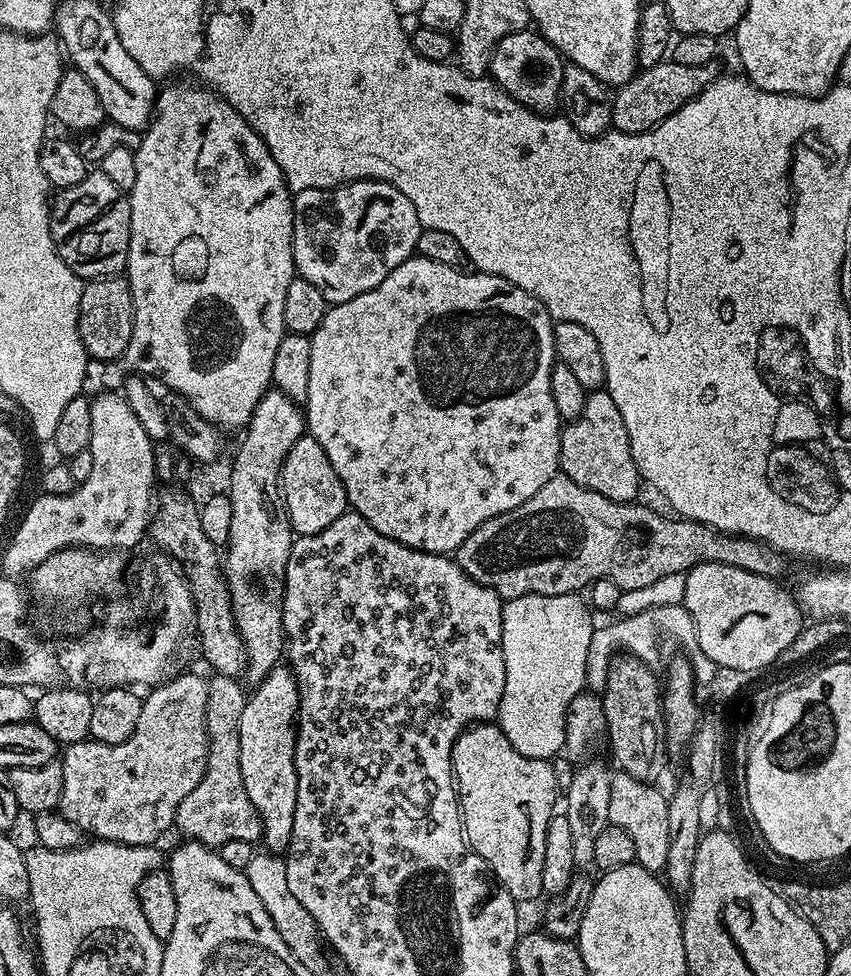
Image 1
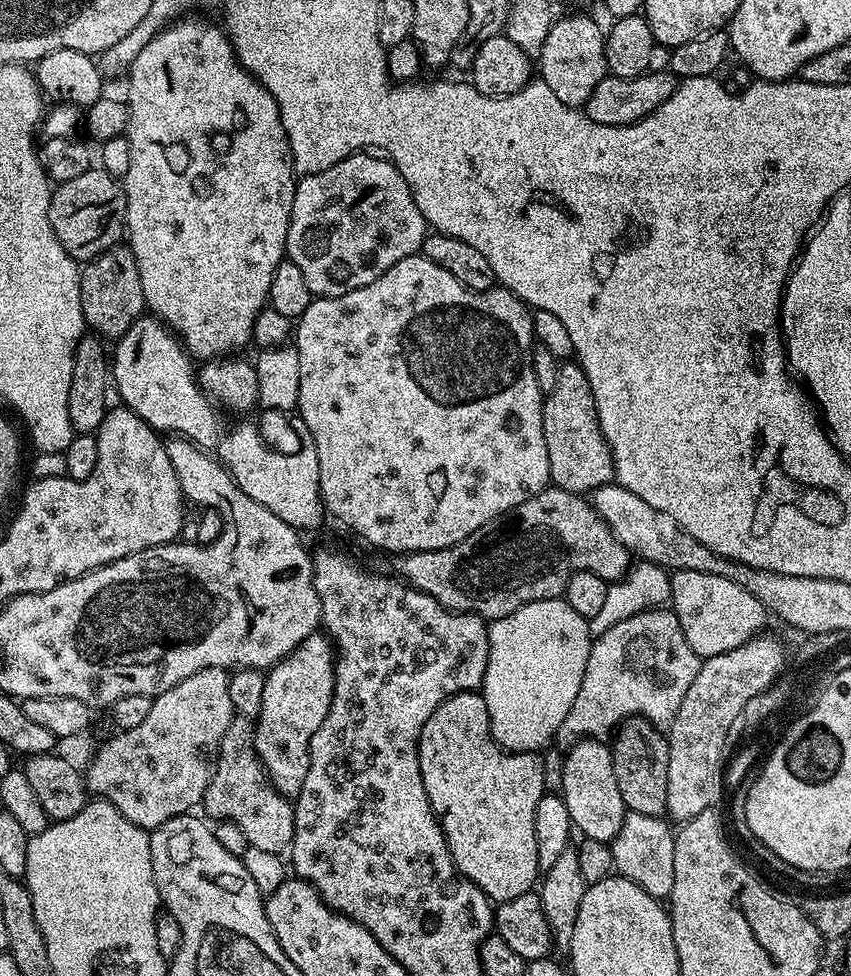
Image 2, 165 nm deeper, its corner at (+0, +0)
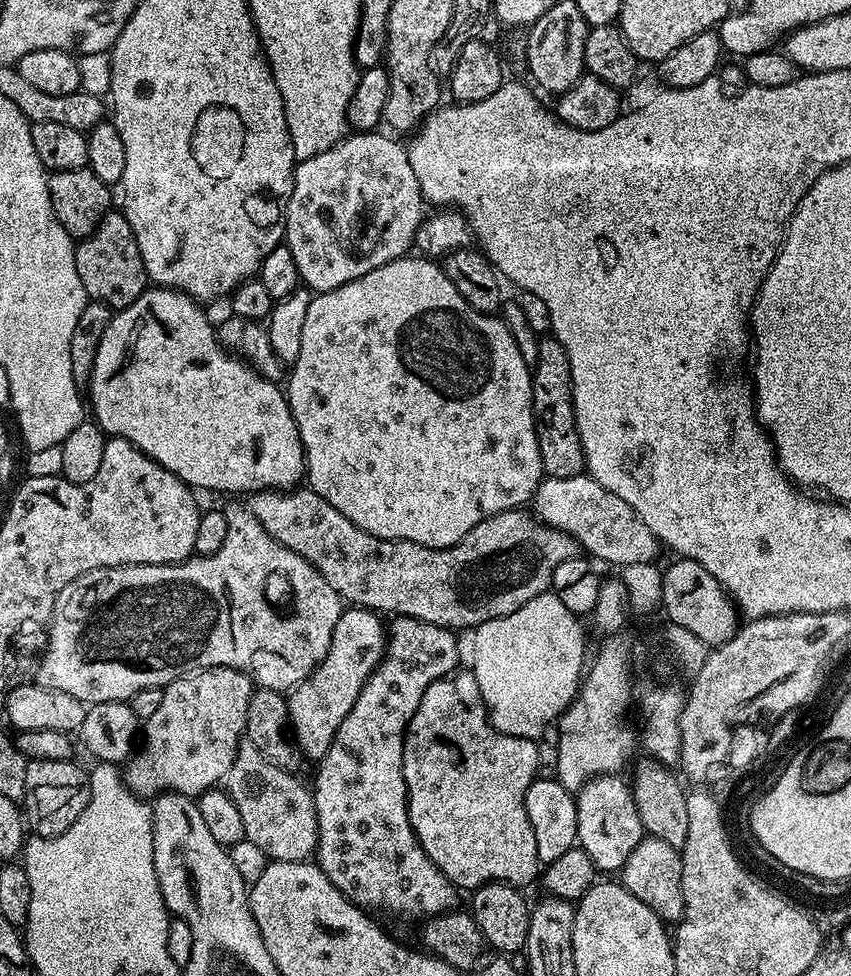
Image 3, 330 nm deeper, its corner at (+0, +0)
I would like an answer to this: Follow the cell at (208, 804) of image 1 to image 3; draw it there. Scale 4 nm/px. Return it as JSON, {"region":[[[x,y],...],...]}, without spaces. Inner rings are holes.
{"region":[[[247,742],[241,743],[228,771],[226,791],[230,798],[234,798],[238,814],[242,814],[242,826],[246,826],[244,839],[254,842],[254,846],[258,846],[258,850],[262,850],[262,854],[269,860],[294,862],[309,859],[315,853],[318,842],[318,818],[309,785],[304,785],[300,778],[299,775],[282,770],[268,762],[266,758],[262,758],[256,747]]]}

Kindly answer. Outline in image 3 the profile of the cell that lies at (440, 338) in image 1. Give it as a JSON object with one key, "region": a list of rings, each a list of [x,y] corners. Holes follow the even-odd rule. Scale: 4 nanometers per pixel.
{"region":[[[412,255],[386,262],[370,270],[370,274],[346,282],[346,286],[313,295],[306,323],[302,325],[302,350],[298,350],[298,358],[286,376],[286,395],[302,438],[307,487],[326,498],[338,514],[350,518],[366,534],[383,540],[414,542],[427,548],[449,548],[466,538],[478,522],[511,508],[523,509],[536,495],[545,474],[532,417],[532,374],[526,362],[522,362],[510,330],[499,315],[471,308],[466,298],[454,290],[454,282],[446,278],[443,267],[435,259]]]}

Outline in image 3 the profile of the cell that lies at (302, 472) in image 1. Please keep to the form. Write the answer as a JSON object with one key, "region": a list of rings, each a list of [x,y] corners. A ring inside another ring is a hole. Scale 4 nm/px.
{"region":[[[159,286],[149,287],[146,291],[140,295],[130,306],[119,309],[113,315],[112,321],[106,326],[106,334],[102,334],[102,342],[98,346],[98,354],[94,356],[94,370],[92,371],[92,377],[88,383],[88,390],[90,390],[90,396],[92,398],[92,404],[90,400],[90,412],[94,417],[97,424],[100,428],[106,433],[109,437],[117,436],[123,440],[128,440],[137,448],[142,450],[142,454],[146,454],[154,462],[158,462],[166,470],[170,470],[173,474],[176,475],[180,481],[189,488],[193,490],[201,490],[200,488],[209,488],[212,492],[244,492],[243,494],[251,494],[254,492],[266,492],[269,490],[292,490],[297,487],[305,479],[306,469],[304,466],[304,447],[302,446],[302,438],[298,434],[298,426],[294,422],[292,417],[292,411],[288,405],[288,398],[285,392],[285,389],[281,387],[277,381],[267,380],[264,376],[258,375],[257,372],[253,371],[248,364],[244,363],[238,356],[229,352],[227,348],[221,344],[220,339],[216,336],[216,328],[214,324],[211,324],[208,321],[208,316],[203,312],[201,305],[197,301],[193,300],[191,296],[186,295],[185,292],[178,292],[174,288],[161,288]]]}

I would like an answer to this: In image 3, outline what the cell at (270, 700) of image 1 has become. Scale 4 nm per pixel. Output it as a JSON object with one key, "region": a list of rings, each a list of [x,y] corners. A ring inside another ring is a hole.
{"region":[[[355,606],[345,607],[338,618],[326,658],[311,674],[287,693],[290,735],[305,761],[319,762],[330,750],[342,718],[350,714],[362,686],[372,677],[386,651],[386,624],[377,613]]]}

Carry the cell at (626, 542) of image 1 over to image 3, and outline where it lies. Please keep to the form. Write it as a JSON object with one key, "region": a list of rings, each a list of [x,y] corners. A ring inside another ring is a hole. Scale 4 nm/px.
{"region":[[[300,486],[295,490],[269,490],[251,493],[247,497],[246,507],[252,511],[254,518],[258,518],[258,522],[262,522],[262,526],[266,530],[266,534],[270,534],[270,538],[282,542],[282,546],[294,550],[294,554],[306,558],[306,562],[310,562],[310,566],[314,566],[318,570],[318,574],[322,574],[322,578],[326,578],[326,582],[330,582],[330,586],[334,586],[334,590],[339,594],[341,601],[358,608],[369,609],[377,614],[392,612],[391,615],[393,617],[409,616],[415,620],[421,620],[424,624],[433,624],[439,628],[451,628],[453,630],[468,628],[467,630],[474,630],[482,622],[490,622],[494,618],[502,618],[506,614],[526,606],[526,602],[530,602],[530,598],[538,598],[538,594],[551,589],[554,570],[562,562],[578,556],[578,545],[574,538],[570,538],[566,533],[554,530],[550,526],[541,524],[531,511],[519,508],[511,508],[508,512],[499,512],[482,522],[478,522],[478,526],[474,526],[474,530],[470,530],[470,534],[466,534],[466,538],[462,538],[454,546],[449,548],[427,548],[414,542],[383,540],[377,536],[366,534],[366,530],[354,526],[354,522],[350,522],[350,518],[338,514],[338,510],[334,510],[334,506],[330,506],[330,502],[326,502],[326,498],[322,498],[317,492],[313,492],[307,486]]]}

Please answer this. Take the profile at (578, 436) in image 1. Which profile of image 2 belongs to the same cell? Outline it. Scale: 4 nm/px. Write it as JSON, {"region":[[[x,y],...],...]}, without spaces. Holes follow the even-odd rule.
{"region":[[[561,363],[558,386],[554,391],[547,393],[544,401],[542,430],[546,438],[546,454],[550,454],[550,480],[555,487],[577,494],[591,494],[597,488],[613,483],[616,467],[612,461],[612,451],[607,438],[602,434],[602,426],[594,402],[594,390],[590,390],[590,382],[579,363]]]}

